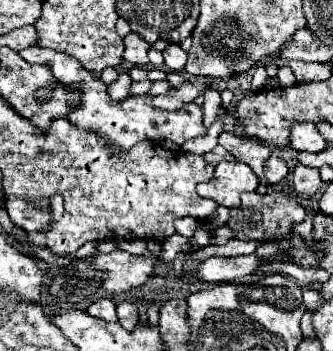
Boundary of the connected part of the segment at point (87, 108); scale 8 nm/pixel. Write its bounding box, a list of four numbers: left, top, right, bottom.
[19,46,207,150]

